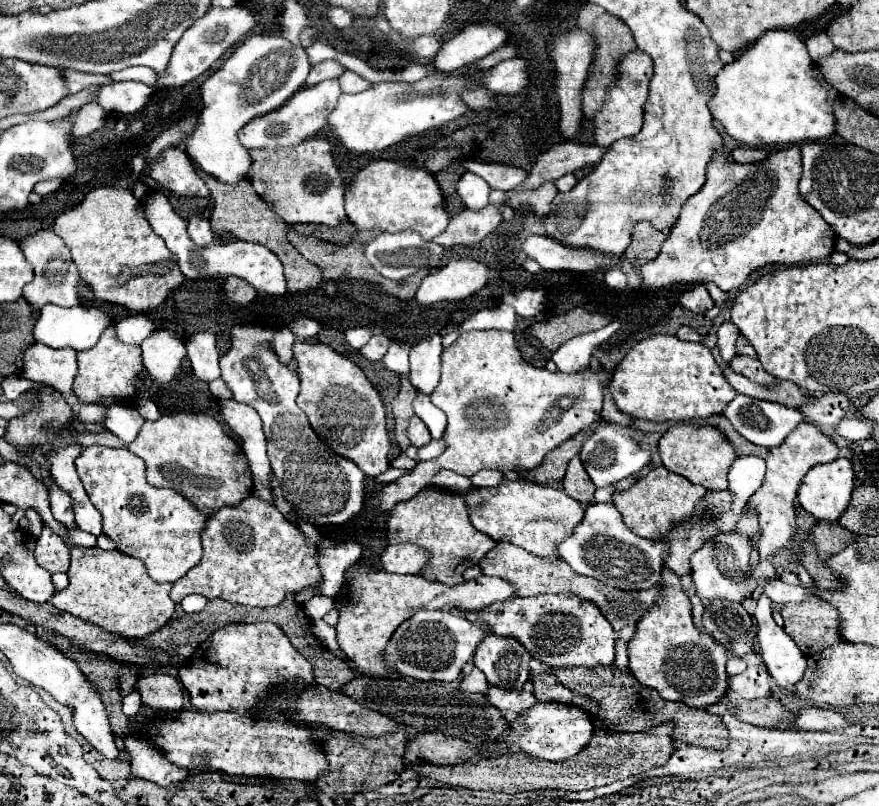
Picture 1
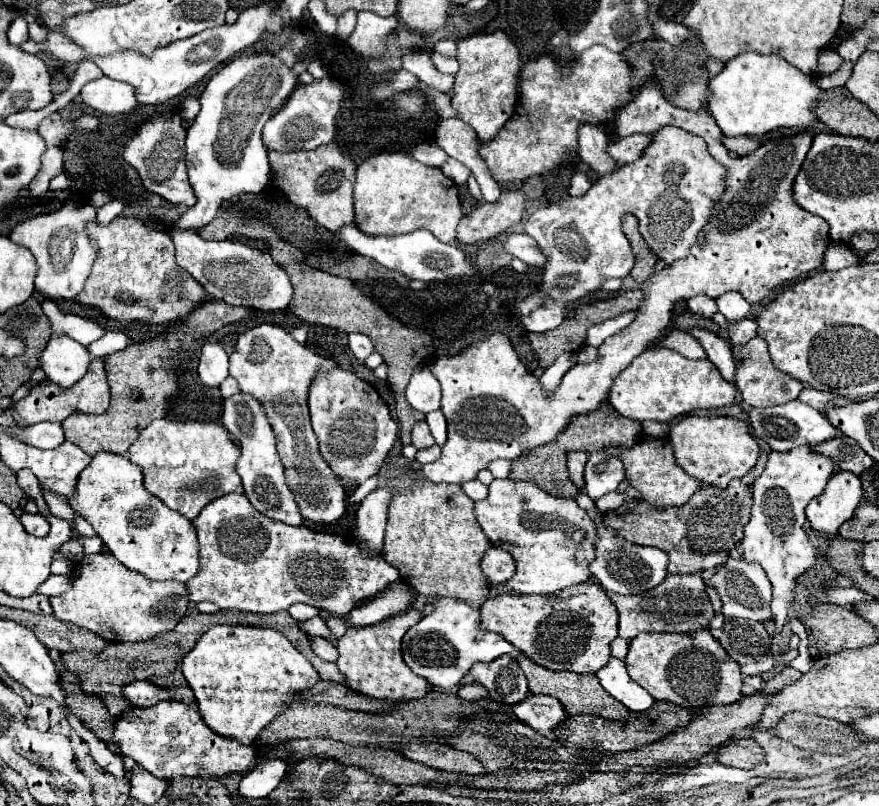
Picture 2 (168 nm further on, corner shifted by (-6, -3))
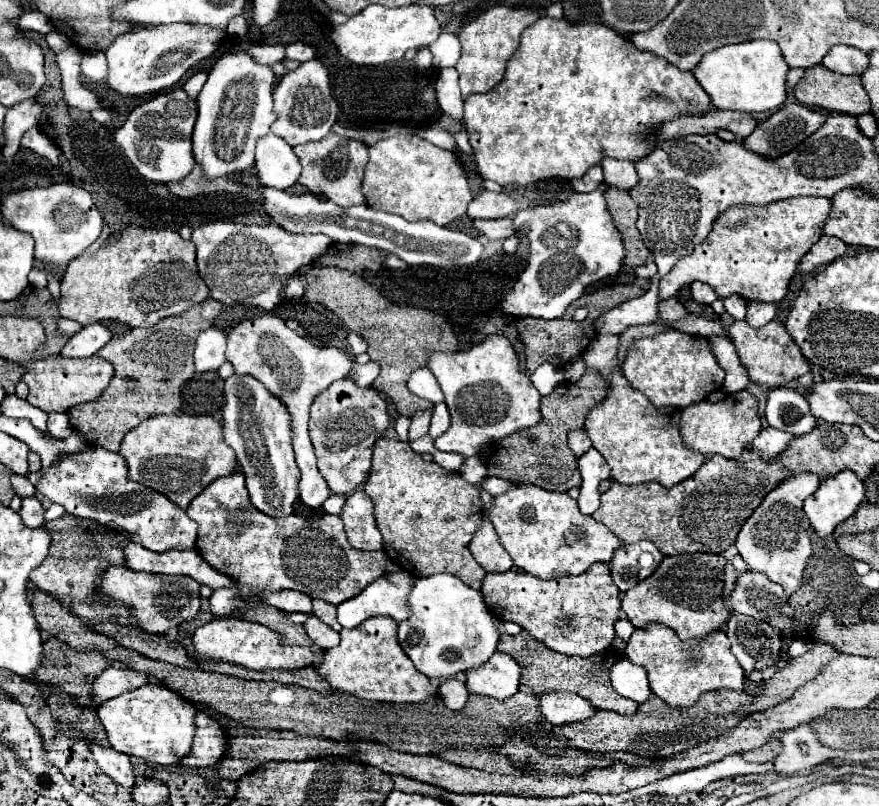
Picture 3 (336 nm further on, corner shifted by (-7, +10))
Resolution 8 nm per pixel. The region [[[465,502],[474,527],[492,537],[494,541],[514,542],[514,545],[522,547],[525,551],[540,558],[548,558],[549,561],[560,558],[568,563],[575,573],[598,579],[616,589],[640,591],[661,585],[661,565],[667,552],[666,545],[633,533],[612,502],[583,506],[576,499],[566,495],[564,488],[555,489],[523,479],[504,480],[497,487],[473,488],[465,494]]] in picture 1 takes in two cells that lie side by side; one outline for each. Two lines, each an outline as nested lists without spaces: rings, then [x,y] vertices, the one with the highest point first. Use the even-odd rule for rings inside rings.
[[[523,479],[521,481],[504,480],[497,487],[473,488],[465,494],[465,502],[468,508],[467,513],[478,531],[486,533],[497,542],[514,542],[514,545],[522,547],[525,551],[540,558],[548,558],[549,561],[559,558],[556,547],[564,538],[572,534],[572,530],[575,530],[578,523],[581,523],[585,510],[585,506],[579,501],[566,495],[564,488],[555,489],[555,487]]]
[[[600,502],[585,506],[581,523],[558,544],[556,552],[575,573],[616,589],[640,591],[661,585],[661,565],[667,549],[662,543],[633,533],[612,502]]]

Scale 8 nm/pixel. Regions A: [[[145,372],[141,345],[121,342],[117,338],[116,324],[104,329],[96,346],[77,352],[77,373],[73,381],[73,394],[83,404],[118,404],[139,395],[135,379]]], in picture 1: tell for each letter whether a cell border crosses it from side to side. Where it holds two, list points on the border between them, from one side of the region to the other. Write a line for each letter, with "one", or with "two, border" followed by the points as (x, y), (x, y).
A: one

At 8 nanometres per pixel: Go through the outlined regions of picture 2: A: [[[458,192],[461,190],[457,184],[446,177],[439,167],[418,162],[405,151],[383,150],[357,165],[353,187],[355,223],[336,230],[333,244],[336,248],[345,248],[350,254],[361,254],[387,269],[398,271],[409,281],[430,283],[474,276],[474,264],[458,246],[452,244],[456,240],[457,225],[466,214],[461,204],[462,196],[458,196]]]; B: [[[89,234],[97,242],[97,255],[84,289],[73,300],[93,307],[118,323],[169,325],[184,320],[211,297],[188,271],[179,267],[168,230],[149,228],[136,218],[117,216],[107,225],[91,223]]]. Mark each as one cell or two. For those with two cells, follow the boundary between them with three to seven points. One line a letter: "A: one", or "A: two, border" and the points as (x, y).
A: two, border (355, 223), (370, 235), (429, 229), (440, 240), (451, 244)
B: one

